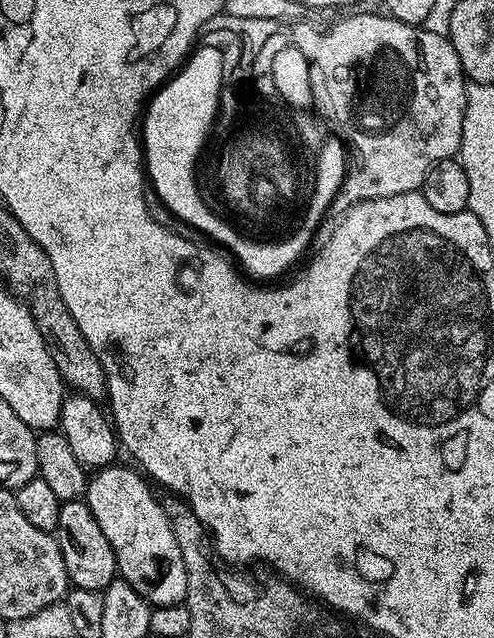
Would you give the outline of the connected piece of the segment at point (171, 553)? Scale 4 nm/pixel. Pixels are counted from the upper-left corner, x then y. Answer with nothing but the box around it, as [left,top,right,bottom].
[85,463,187,607]

